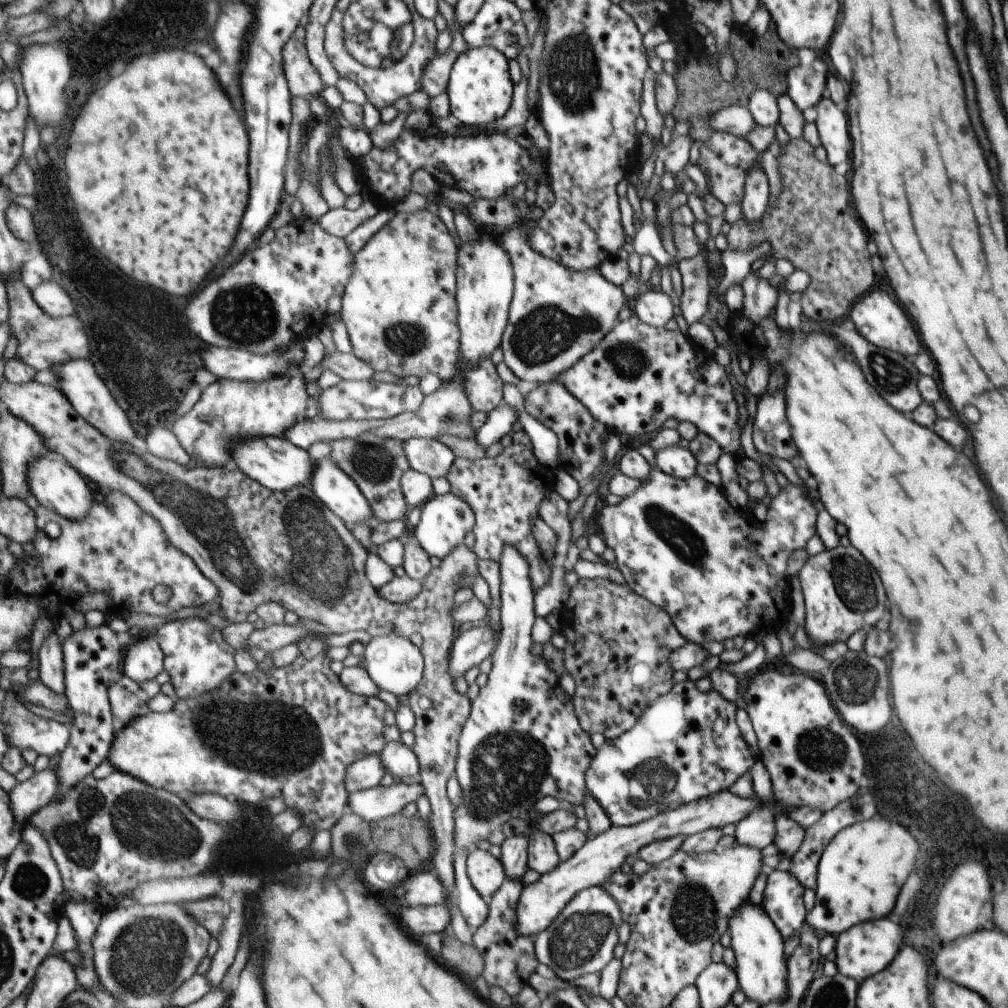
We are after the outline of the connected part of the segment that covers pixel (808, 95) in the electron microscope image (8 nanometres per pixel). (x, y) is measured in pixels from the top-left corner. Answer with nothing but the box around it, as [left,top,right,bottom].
[785,58,827,115]

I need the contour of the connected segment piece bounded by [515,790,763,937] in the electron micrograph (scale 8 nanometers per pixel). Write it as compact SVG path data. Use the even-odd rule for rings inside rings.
M719 791L718 794L706 796L705 799L687 803L675 810L663 811L655 815L649 815L643 822L626 827L614 827L588 838L585 844L574 852L567 860L559 861L553 871L540 875L538 880L528 885L522 885L516 906L516 931L523 936L534 937L538 932L545 931L557 918L562 908L570 902L574 896L587 887L602 885L615 872L619 871L624 858L636 854L648 844L670 839L681 835L683 838L709 829L722 828L727 824L738 823L750 814L754 808L761 807L763 802L754 794L749 797L739 797L737 794L727 791Z

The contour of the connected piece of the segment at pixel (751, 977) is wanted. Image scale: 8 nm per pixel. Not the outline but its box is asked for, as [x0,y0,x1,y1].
[730,900,785,1005]

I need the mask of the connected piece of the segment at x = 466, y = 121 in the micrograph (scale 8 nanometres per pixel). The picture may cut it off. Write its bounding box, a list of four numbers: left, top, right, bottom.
[444,47,511,126]

